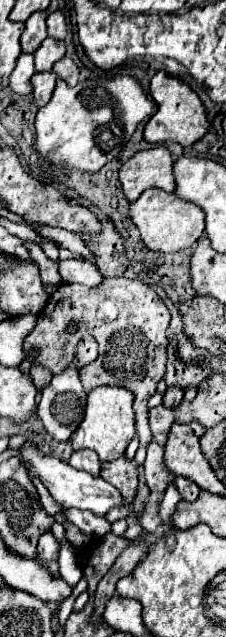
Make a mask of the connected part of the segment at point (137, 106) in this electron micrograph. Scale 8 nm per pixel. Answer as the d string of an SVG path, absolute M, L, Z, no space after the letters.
M51 71L35 73L31 77L33 103L37 107L45 105L37 111L35 117L35 147L41 159L61 167L63 171L95 173L97 167L103 167L113 157L117 157L123 145L131 139L137 123L149 119L155 109L155 103L147 99L141 85L129 75L115 75L111 79L91 79L91 83L83 81L75 87L67 87L67 83L61 79L55 87L55 81L57 77Z

